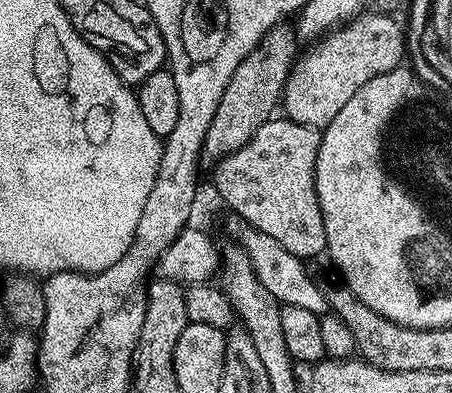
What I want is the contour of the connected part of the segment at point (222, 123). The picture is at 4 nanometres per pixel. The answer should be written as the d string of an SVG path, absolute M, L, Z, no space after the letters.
M287 21L278 23L276 27L269 29L269 33L265 33L265 37L261 37L261 41L253 49L253 53L249 53L249 57L245 57L245 61L241 61L241 65L237 65L233 77L229 77L229 85L225 85L225 93L221 93L221 101L217 101L217 113L213 113L213 121L205 133L201 156L204 164L214 165L220 159L229 157L229 153L235 153L241 145L245 145L251 140L253 133L257 133L257 129L261 125L265 125L276 114L283 97L283 87L291 78L291 69L297 59L295 43L297 44L296 28Z

